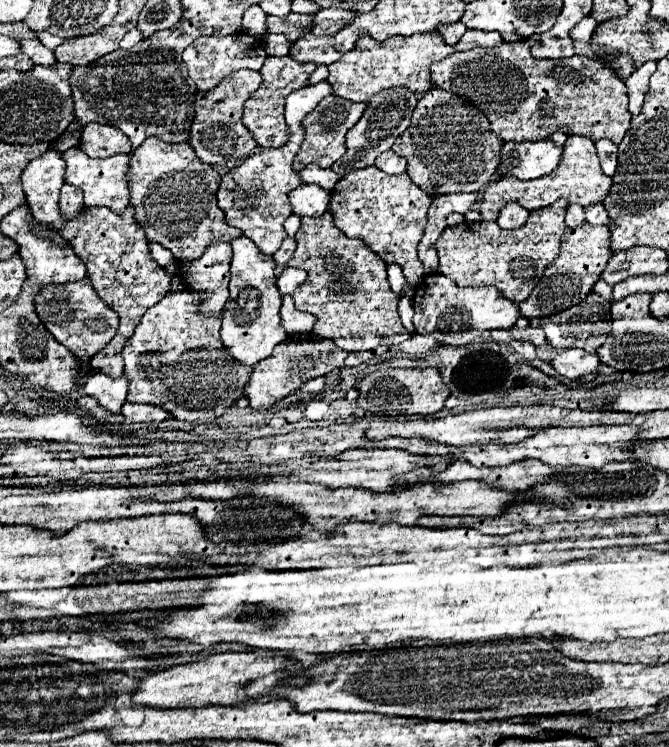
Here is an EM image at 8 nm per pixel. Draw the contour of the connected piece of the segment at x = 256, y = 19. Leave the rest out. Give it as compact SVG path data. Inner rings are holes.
M250 6L244 16L242 16L242 30L248 36L256 36L256 38L264 38L264 22L266 22L266 12L260 6Z

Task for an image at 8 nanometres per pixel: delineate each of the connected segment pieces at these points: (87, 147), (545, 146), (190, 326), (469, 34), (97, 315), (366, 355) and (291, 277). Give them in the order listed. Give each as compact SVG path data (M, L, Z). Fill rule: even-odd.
M96 122L88 124L82 130L80 150L84 150L90 158L108 158L114 154L130 154L132 144L124 132L112 126L100 126Z
M550 138L526 140L526 142L506 142L502 148L502 158L498 172L500 176L512 174L522 180L548 176L560 162L562 146L556 146Z
M176 292L176 296L164 296L142 316L142 324L136 326L134 334L124 346L124 376L128 378L128 402L144 402L154 406L170 404L170 414L176 420L214 422L244 394L244 386L254 368L240 364L228 354L220 338L222 316L204 316L200 312L202 300L204 298L200 296L200 292Z
M466 30L466 34L460 38L460 42L454 46L454 50L470 50L476 46L498 46L502 42L502 36L496 32L482 32L482 30Z
M88 278L68 284L48 284L36 294L36 314L50 334L64 344L80 362L98 354L118 330L118 314L96 294Z
M352 352L348 354L348 358L344 360L344 366L360 366L364 362L368 362L372 356L372 352Z
M284 268L282 274L280 274L278 280L276 280L276 286L278 286L280 294L286 296L286 294L294 294L294 290L296 290L300 284L304 284L304 280L306 280L306 272L304 272L304 270Z

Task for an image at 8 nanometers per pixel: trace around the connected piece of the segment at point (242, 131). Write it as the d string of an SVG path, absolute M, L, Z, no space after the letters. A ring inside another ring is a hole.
M238 70L232 76L224 78L220 82L218 88L214 88L212 92L200 92L196 98L196 114L192 120L192 130L190 130L190 146L194 148L196 156L212 166L228 166L234 168L236 164L240 164L244 158L248 158L254 148L256 148L256 140L252 140L248 128L244 128L242 124L242 110L244 110L244 102L248 100L248 96L252 96L252 92L256 92L256 88L260 86L260 74L252 72L252 70Z

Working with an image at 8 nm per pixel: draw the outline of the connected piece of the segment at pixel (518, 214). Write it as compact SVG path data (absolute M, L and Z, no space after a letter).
M518 204L504 206L497 219L497 224L506 230L516 229L523 226L529 216L529 211Z

